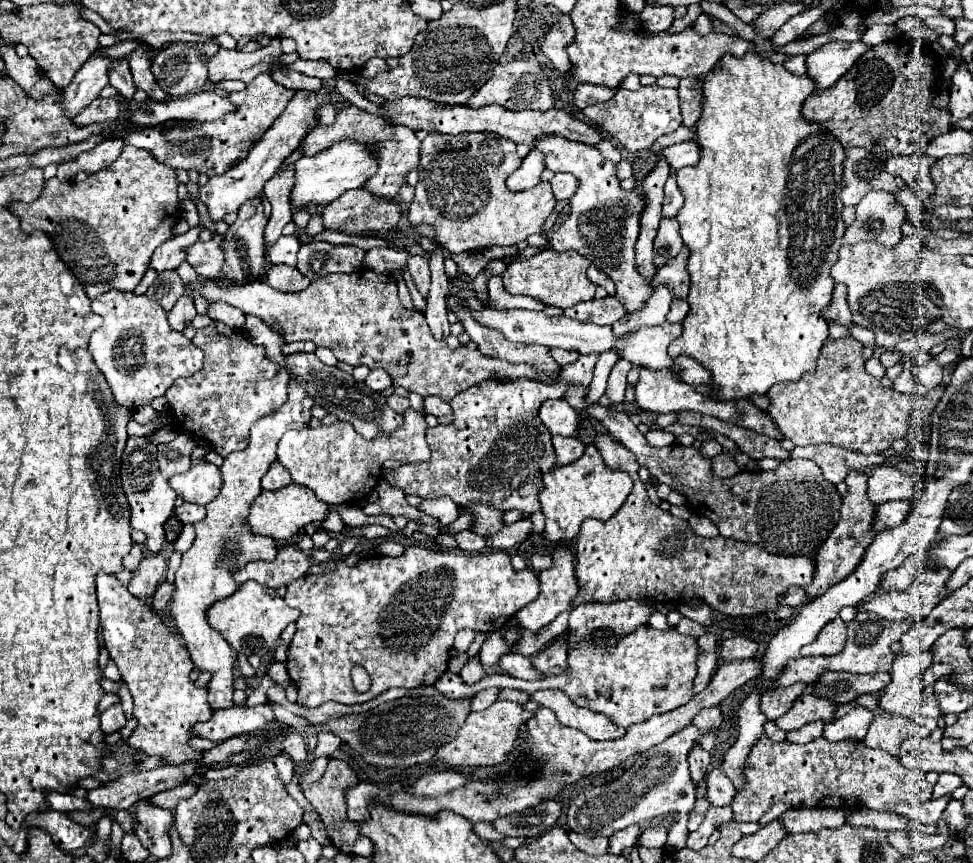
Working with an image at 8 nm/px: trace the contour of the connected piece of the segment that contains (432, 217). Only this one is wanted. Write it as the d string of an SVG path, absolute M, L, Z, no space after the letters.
M432 132L422 140L420 148L420 166L418 166L418 184L416 196L408 210L408 220L412 226L428 224L434 228L434 238L442 246L446 246L452 254L484 250L488 246L500 244L518 244L526 240L530 234L540 234L542 222L550 216L556 206L550 183L540 182L538 186L528 190L510 192L506 190L506 178L512 170L518 168L520 156L516 154L516 144L510 140L502 140L500 136L490 136L484 132L464 132L462 136L446 136L442 132Z

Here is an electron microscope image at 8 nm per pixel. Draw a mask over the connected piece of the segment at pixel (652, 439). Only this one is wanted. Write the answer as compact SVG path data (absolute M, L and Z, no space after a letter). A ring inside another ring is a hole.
M648 430L646 432L646 442L650 446L656 446L656 448L670 446L670 444L674 444L674 440L676 440L674 434L668 434L668 432L662 432L662 430Z

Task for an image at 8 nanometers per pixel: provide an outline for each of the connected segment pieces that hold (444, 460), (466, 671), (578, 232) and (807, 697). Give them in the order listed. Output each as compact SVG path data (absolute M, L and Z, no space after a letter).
M588 354L580 356L574 364L566 364L558 384L542 384L536 380L474 384L450 402L454 410L452 424L438 424L436 428L426 430L428 446L432 450L430 460L384 470L382 478L394 488L402 488L406 496L450 496L460 508L468 508L472 502L480 500L500 512L520 510L522 518L530 518L540 510L536 496L542 488L542 476L556 460L550 442L552 436L538 420L538 408L548 398L562 398L566 394L566 384L590 384L596 360L598 356Z
M472 658L472 660L468 660L468 664L462 668L462 672L460 672L460 678L466 682L466 684L476 684L476 682L480 682L482 678L486 676L486 672L484 672L484 668L482 668L482 664L478 662L478 658Z
M542 136L534 150L544 154L544 164L552 172L570 172L580 180L576 196L570 200L570 216L550 234L550 244L554 250L578 250L596 268L606 272L616 284L616 296L622 300L626 312L636 312L650 298L652 284L642 278L636 270L634 244L640 230L640 212L644 208L642 194L638 190L622 192L616 178L616 164L606 160L594 146L574 144L562 140L562 136Z
M802 694L790 708L790 712L778 716L778 720L774 720L774 724L782 730L796 730L802 728L808 722L814 720L824 720L824 722L832 722L832 714L834 714L834 704L826 698L816 698L812 694Z

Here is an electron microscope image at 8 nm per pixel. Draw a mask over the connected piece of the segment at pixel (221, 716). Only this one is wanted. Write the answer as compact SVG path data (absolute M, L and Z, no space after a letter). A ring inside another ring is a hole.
M268 702L254 706L254 708L234 706L226 710L216 710L212 714L212 720L208 722L194 724L192 734L200 738L208 738L212 742L224 742L232 736L256 732L258 728L262 728L264 724L272 720L274 720L274 710Z

